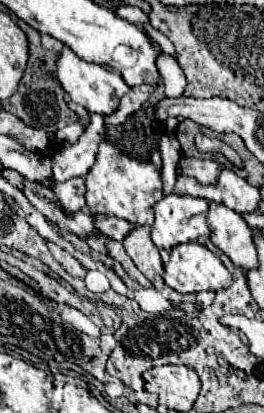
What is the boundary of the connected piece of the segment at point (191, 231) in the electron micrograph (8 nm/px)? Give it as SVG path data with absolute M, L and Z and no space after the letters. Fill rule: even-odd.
M171 194L155 204L155 222L151 238L157 248L171 250L177 244L209 238L207 224L209 202L187 194Z

